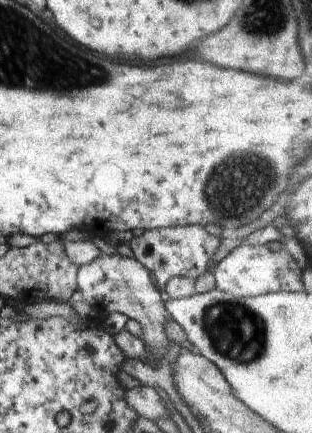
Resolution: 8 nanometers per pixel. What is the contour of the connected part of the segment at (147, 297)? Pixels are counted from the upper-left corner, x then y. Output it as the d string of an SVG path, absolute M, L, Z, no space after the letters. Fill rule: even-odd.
M101 253L95 261L79 266L76 277L76 289L83 296L83 300L91 307L105 310L107 313L121 313L127 319L139 323L141 327L141 341L145 346L146 355L143 363L153 369L161 368L166 353L172 342L165 333L165 325L172 320L169 315L160 291L155 287L152 276L144 265L135 258L119 254L107 255Z

